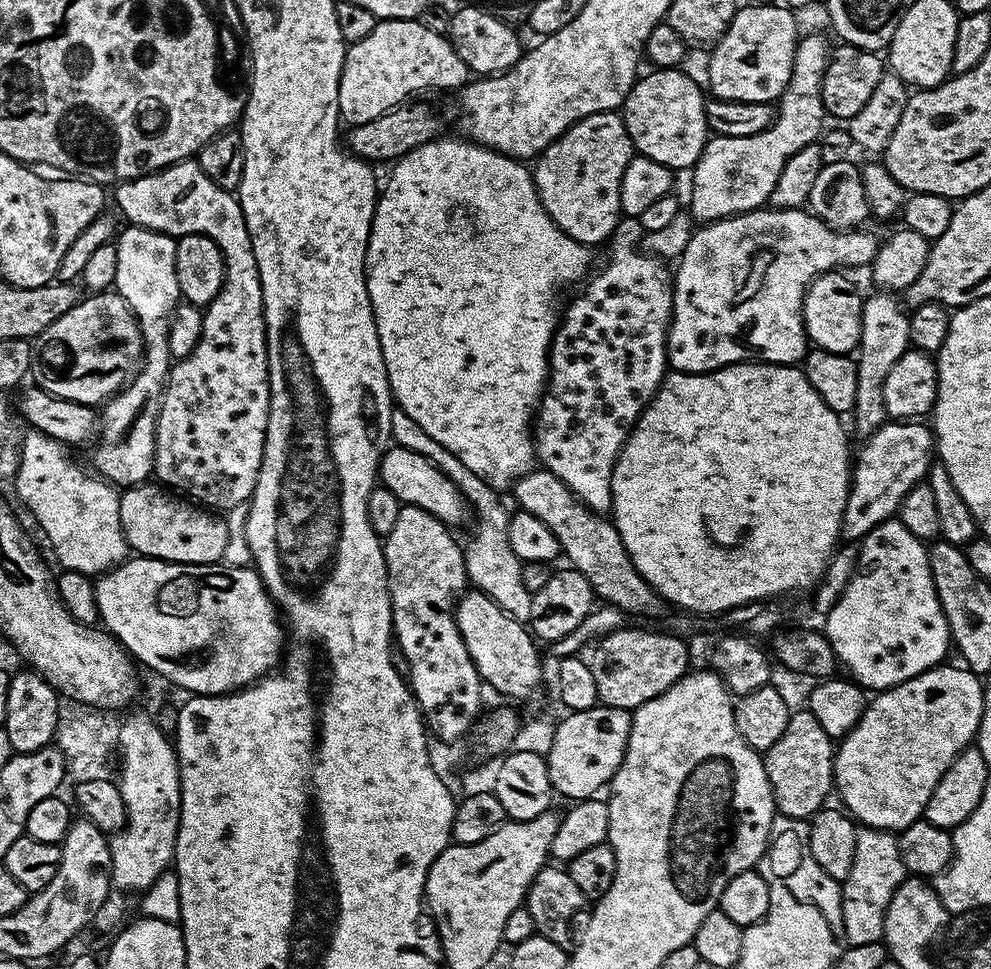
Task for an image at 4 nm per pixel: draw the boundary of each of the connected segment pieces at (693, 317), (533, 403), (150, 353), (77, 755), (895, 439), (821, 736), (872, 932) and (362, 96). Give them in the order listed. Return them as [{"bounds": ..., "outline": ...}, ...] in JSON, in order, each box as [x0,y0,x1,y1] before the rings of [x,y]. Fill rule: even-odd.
[{"bounds":[666,206,878,376],"outline":[[[771,206],[758,208],[754,212],[741,212],[739,216],[728,216],[725,220],[714,220],[697,227],[674,268],[672,320],[668,323],[668,339],[666,341],[668,368],[674,372],[689,372],[693,376],[703,372],[713,372],[731,364],[747,364],[749,362],[799,365],[810,348],[808,335],[804,333],[804,291],[808,289],[808,285],[816,277],[824,272],[849,270],[848,268],[856,268],[859,264],[871,265],[872,259],[876,256],[878,236],[872,232],[864,231],[835,232],[833,228],[823,224],[817,216],[812,215],[811,211],[804,208],[773,208]]]},{"bounds":[364,138,592,490],"outline":[[[437,138],[410,150],[410,154],[391,165],[392,173],[385,184],[383,181],[372,215],[372,229],[368,235],[368,249],[364,259],[368,297],[372,303],[378,342],[395,407],[410,414],[410,418],[414,418],[414,422],[418,422],[418,426],[422,426],[422,430],[430,434],[434,442],[438,442],[438,446],[446,446],[446,450],[450,450],[450,454],[454,454],[458,462],[466,466],[466,470],[474,470],[474,474],[478,474],[482,482],[497,490],[508,490],[531,472],[538,460],[534,443],[534,417],[550,375],[548,353],[558,327],[556,291],[567,284],[579,285],[589,275],[588,267],[592,264],[592,256],[585,245],[567,236],[550,218],[550,214],[546,214],[527,163],[515,160],[513,156],[503,156],[492,148],[483,148],[481,144],[474,144],[467,138],[444,139]]]},{"bounds":[114,226,182,394],"outline":[[[128,226],[125,229],[125,232],[121,231],[114,240],[118,254],[114,290],[136,316],[146,353],[142,367],[128,381],[126,388],[132,392],[159,394],[164,391],[164,381],[170,367],[170,357],[167,353],[168,327],[172,324],[176,305],[182,300],[176,273],[176,240],[164,232],[155,232],[149,228]]]},{"bounds":[54,699,122,799],"outline":[[[63,699],[59,704],[58,722],[54,740],[69,763],[57,788],[57,795],[67,799],[75,793],[78,785],[109,777],[110,772],[107,772],[106,764],[111,750],[113,753],[114,747],[119,743],[122,720],[111,709],[93,708],[88,703]]]},{"bounds":[840,420,935,543],"outline":[[[890,420],[872,436],[865,439],[865,444],[854,462],[850,478],[846,510],[843,511],[840,537],[845,543],[855,543],[862,540],[866,533],[883,521],[891,519],[904,501],[905,494],[928,475],[929,466],[934,462],[935,435],[929,425],[921,421]]]},{"bounds":[762,711,834,820],"outline":[[[793,711],[786,730],[782,730],[782,738],[763,753],[762,759],[779,815],[808,820],[829,803],[828,795],[834,792],[834,740],[822,730],[814,714]]]},{"bounds":[840,827,906,947],"outline":[[[861,827],[856,833],[854,862],[850,866],[850,874],[846,874],[840,884],[844,939],[849,947],[864,946],[883,939],[886,906],[890,906],[894,890],[898,890],[904,879],[906,869],[899,839],[882,828]]]},{"bounds":[338,19,470,125],"outline":[[[419,19],[414,20],[380,20],[362,38],[362,42],[351,45],[344,53],[344,69],[340,75],[338,86],[338,106],[340,119],[345,125],[361,124],[378,118],[378,114],[386,114],[397,108],[409,98],[415,97],[423,88],[453,88],[459,90],[469,83],[470,73],[466,62],[458,58],[454,46],[447,35],[440,35],[428,30]]]}]

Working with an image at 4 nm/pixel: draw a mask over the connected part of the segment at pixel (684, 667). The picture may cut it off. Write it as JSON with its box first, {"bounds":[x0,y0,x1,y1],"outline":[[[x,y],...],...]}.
{"bounds":[590,626,689,710],"outline":[[[623,626],[603,636],[591,649],[590,663],[594,682],[598,686],[598,701],[605,708],[635,710],[650,698],[658,698],[674,682],[688,675],[689,641],[667,630],[651,632],[648,628]]]}

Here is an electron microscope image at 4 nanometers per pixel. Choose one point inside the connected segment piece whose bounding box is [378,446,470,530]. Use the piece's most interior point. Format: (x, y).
(415, 481)

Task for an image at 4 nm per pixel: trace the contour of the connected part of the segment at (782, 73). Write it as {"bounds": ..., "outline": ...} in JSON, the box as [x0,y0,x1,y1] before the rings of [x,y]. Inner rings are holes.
{"bounds":[708,4,798,102],"outline":[[[752,4],[749,8],[737,7],[734,18],[722,38],[711,49],[708,60],[708,84],[711,95],[717,100],[730,102],[766,102],[779,101],[784,88],[792,77],[794,54],[798,43],[796,32],[797,13],[787,6],[779,8],[776,4]]]}

